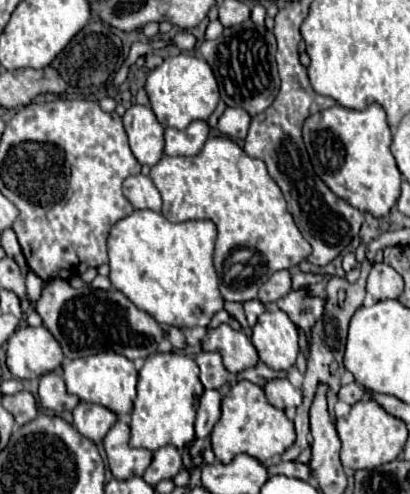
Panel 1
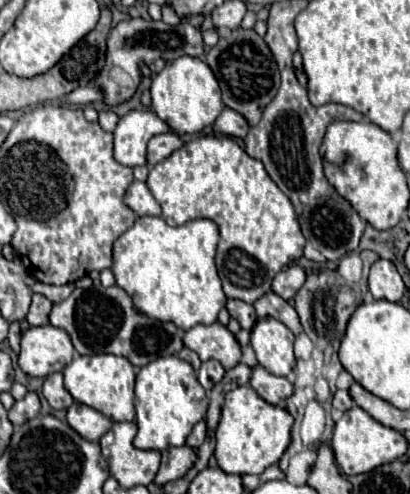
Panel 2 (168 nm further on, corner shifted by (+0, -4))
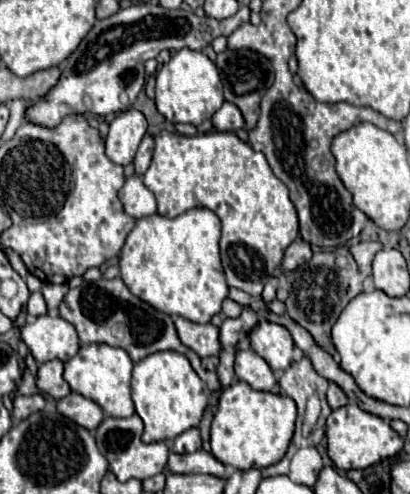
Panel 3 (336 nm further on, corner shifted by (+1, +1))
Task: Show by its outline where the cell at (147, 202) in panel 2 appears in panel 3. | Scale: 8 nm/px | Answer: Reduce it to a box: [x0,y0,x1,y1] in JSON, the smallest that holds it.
[118,175,156,219]

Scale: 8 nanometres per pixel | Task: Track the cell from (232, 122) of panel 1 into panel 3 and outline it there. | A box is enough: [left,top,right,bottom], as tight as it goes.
[212,103,244,131]

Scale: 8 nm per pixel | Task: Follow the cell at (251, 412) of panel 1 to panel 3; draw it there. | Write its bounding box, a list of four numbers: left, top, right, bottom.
[210,381,296,469]

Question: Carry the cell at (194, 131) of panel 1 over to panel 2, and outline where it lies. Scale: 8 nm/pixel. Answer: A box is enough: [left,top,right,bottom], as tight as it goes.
[147,132,183,164]

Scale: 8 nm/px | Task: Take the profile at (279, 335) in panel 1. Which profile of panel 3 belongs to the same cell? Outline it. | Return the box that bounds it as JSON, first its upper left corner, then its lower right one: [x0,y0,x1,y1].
[250,323,294,371]

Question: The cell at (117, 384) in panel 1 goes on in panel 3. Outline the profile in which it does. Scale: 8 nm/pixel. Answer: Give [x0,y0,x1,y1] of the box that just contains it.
[64,345,134,417]

